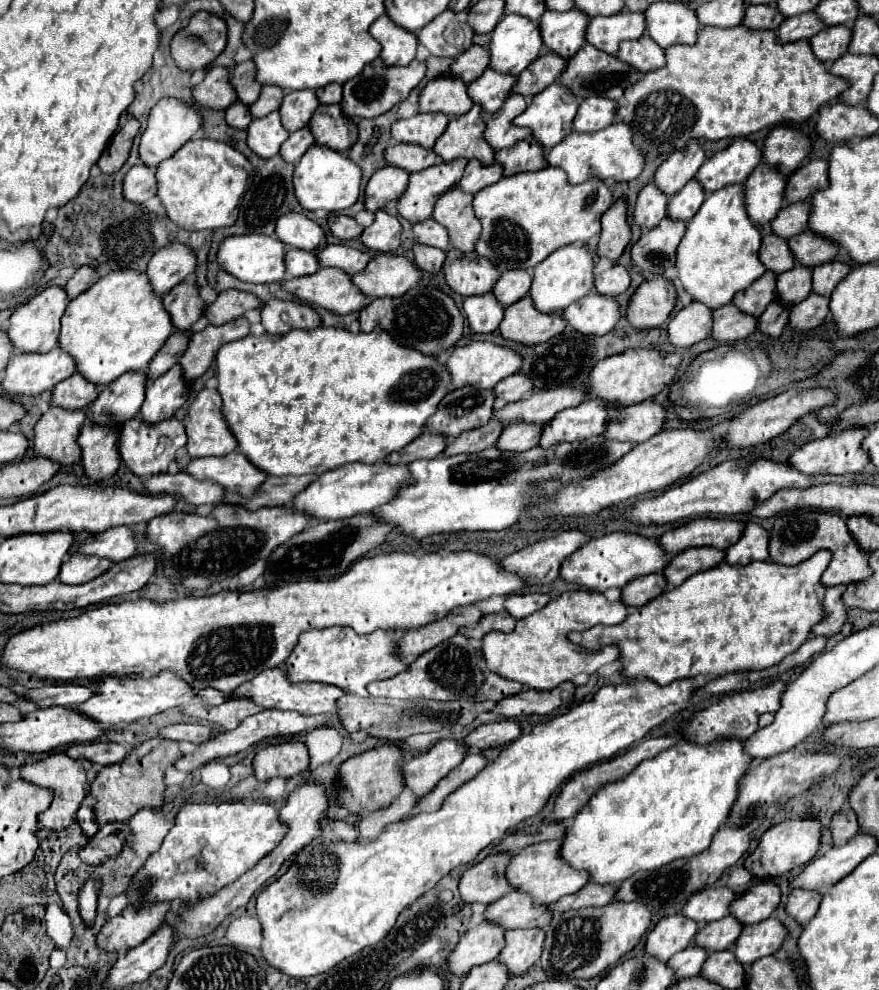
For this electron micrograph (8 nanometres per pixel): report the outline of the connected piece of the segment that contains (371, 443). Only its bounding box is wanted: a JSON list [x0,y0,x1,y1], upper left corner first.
[217,327,451,475]

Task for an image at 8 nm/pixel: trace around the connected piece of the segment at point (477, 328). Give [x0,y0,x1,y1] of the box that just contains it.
[463,293,505,333]

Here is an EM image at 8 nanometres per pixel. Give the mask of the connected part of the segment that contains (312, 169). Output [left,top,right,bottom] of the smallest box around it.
[293,145,361,211]

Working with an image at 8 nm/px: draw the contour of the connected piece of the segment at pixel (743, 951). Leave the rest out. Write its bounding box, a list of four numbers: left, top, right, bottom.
[733,917,787,965]

